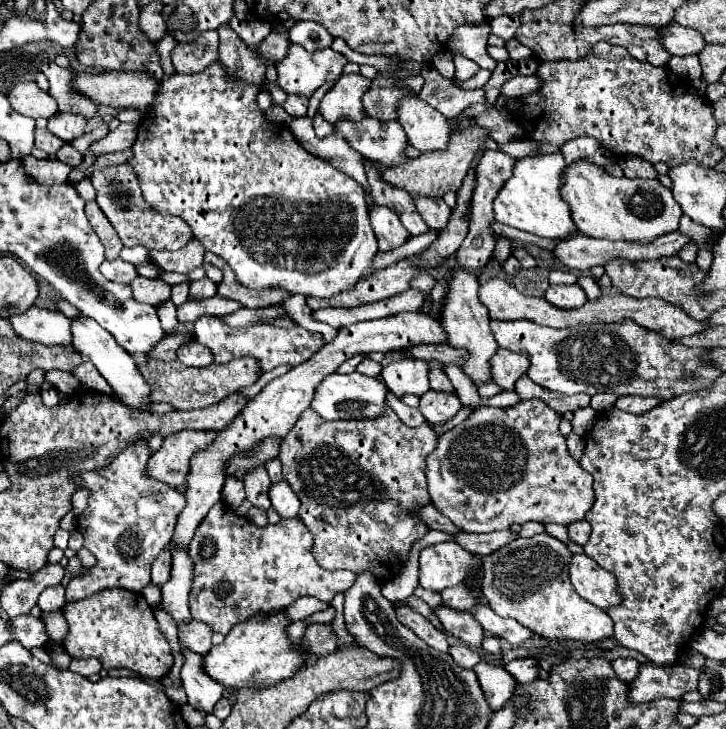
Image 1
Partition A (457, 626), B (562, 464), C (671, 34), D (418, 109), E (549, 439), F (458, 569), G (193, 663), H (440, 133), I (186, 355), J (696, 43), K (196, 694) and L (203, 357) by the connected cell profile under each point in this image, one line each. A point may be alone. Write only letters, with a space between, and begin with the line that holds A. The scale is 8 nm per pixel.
A
B E
C J
D H
F
G K
I L

